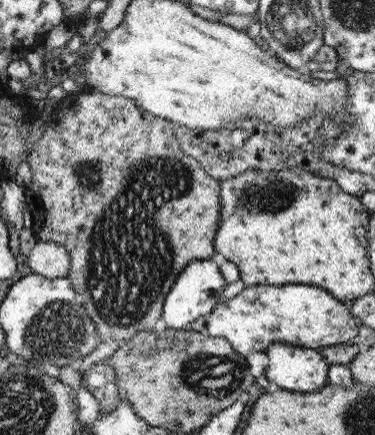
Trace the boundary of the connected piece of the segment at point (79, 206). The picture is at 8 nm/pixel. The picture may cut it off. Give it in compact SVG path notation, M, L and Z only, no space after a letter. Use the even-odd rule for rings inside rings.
M86 91L85 94L64 94L64 97L59 98L58 103L52 107L44 133L29 150L27 163L32 173L32 186L26 190L25 205L31 213L31 230L36 240L60 244L68 252L70 265L67 278L95 325L100 341L110 337L127 340L136 332L150 330L160 318L165 295L183 267L189 261L210 259L214 254L214 235L219 222L219 182L210 178L193 157L184 154L174 139L172 127L174 125L170 121L148 113L138 107L134 100L126 97L118 95L110 97L96 91Z

